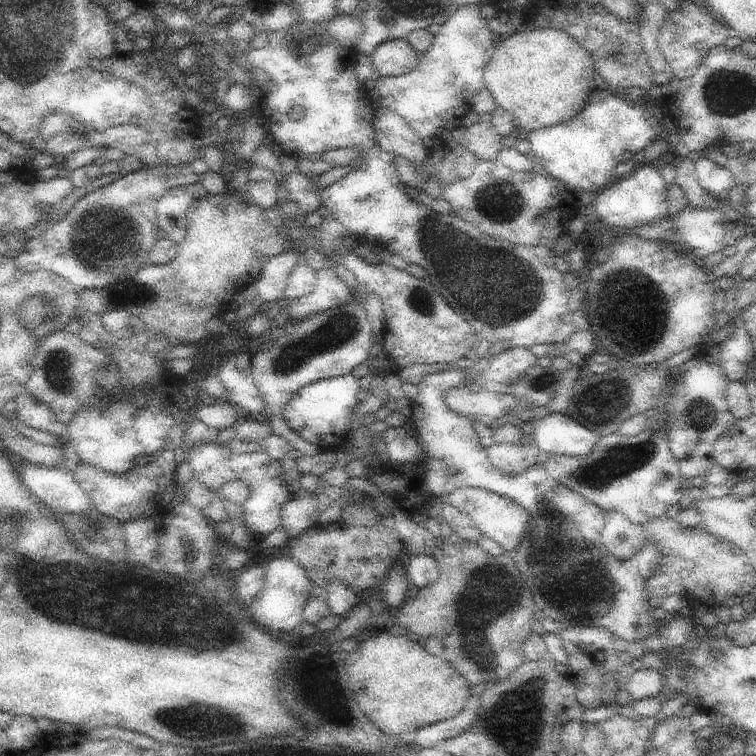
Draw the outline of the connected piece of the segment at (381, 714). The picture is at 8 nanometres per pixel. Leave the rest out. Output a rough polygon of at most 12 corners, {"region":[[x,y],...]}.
{"region":[[386,629],[350,654],[348,687],[388,736],[459,716],[462,674]]}

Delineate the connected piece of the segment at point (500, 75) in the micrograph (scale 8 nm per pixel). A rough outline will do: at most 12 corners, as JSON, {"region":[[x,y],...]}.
{"region":[[554,28],[506,34],[485,88],[523,136],[578,116],[599,85]]}

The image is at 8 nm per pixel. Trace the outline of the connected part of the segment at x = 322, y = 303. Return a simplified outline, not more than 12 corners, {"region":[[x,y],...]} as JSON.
{"region":[[329,267],[319,270],[312,294],[282,301],[291,322],[336,306],[354,295]]}

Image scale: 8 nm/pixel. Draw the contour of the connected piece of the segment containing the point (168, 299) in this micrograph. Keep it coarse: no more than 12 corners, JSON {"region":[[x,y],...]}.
{"region":[[229,186],[190,206],[176,259],[83,310],[196,344],[286,234]]}

